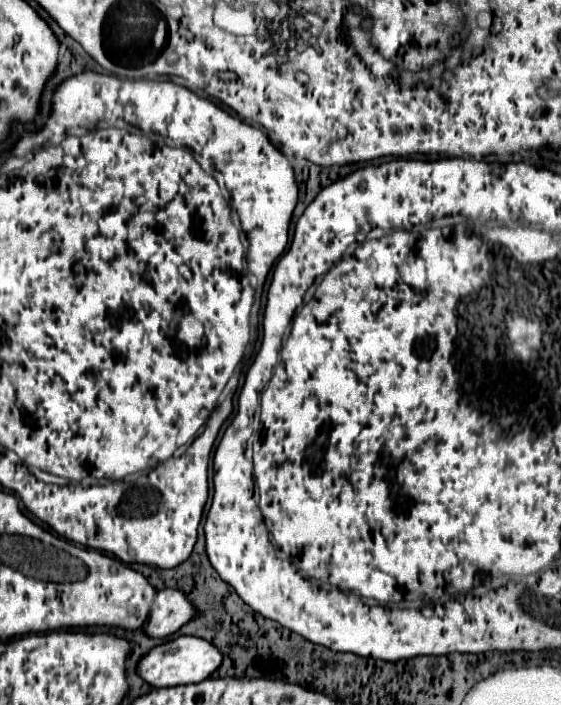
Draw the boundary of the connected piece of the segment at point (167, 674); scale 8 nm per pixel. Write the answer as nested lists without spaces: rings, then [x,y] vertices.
[[[181,635],[177,639],[171,639],[155,649],[151,649],[139,663],[137,673],[151,685],[151,687],[173,687],[173,685],[187,685],[187,683],[199,683],[209,679],[221,665],[223,655],[217,647],[213,647],[209,641],[201,637],[187,637]]]

